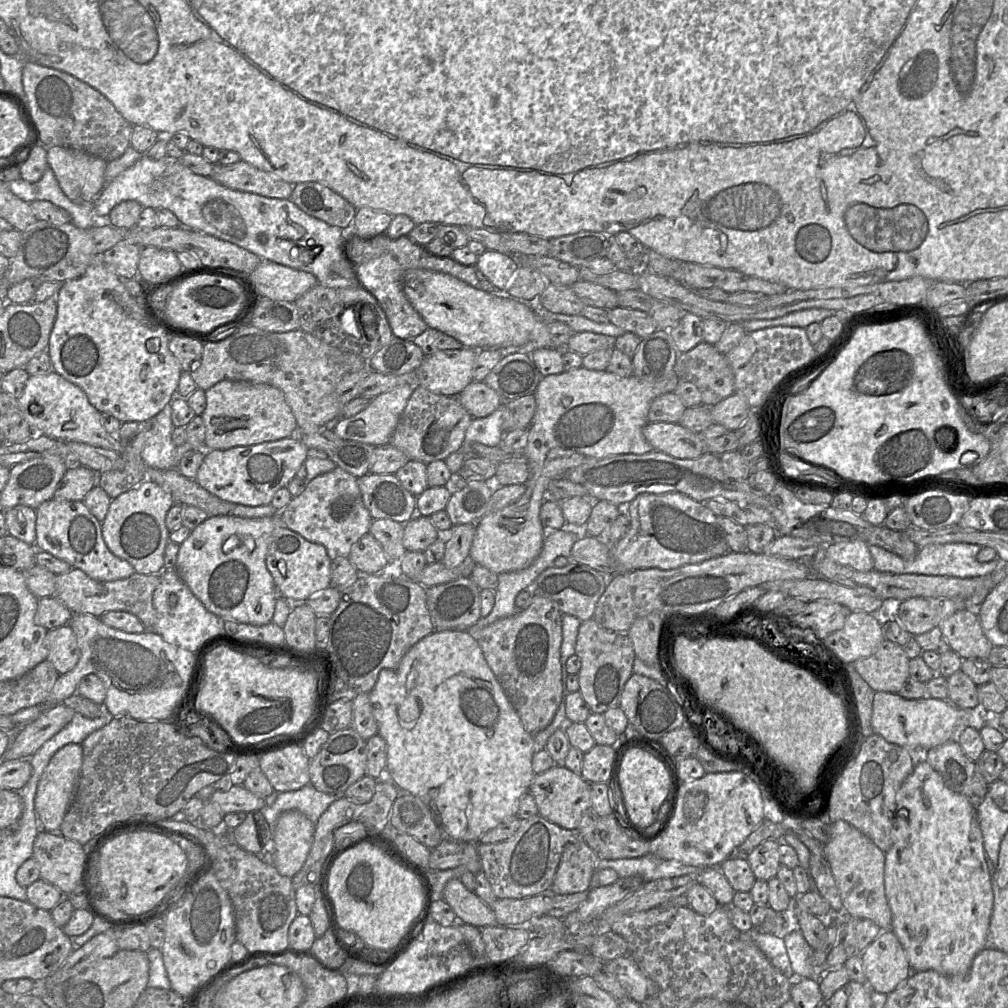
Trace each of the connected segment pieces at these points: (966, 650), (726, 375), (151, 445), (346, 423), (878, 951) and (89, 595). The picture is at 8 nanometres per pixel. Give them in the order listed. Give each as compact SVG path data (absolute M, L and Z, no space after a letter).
M961 609L938 626L950 645L962 659L987 659L992 643L985 636L976 609Z
M705 341L690 351L678 354L675 373L679 380L697 386L702 395L702 404L707 407L735 393L735 377L726 355Z
M170 402L156 416L142 423L143 429L150 430L150 437L141 453L147 467L159 470L177 469L176 446L172 442L172 431L175 427L171 414Z
M401 385L379 394L356 415L342 418L333 432L344 440L374 447L389 443L414 388Z
M892 930L881 932L860 955L866 983L878 993L891 993L912 972L906 953Z
M72 568L69 572L56 576L56 592L54 596L59 599L73 614L90 614L100 617L110 611L124 611L136 616L147 629L152 629L157 622L157 613L153 606L153 592L160 582L159 574L139 574L115 581L97 581L90 578L80 569Z

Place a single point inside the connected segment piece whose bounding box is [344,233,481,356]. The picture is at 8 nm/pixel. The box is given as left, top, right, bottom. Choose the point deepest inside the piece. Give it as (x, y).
(380, 262)

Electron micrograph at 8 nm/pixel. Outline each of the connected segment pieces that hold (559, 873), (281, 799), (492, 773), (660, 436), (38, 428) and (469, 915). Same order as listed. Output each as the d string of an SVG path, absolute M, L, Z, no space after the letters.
M584 841L566 844L550 890L559 895L588 891L598 860Z
M309 783L298 790L278 793L275 802L271 806L265 804L259 811L268 822L274 840L274 831L281 813L296 809L316 824L328 806L343 796L344 794L330 794L319 791Z
M466 630L434 631L422 638L394 668L380 671L369 698L377 721L378 734L387 744L386 770L398 789L409 791L428 806L444 837L457 842L478 842L480 836L495 828L505 818L517 816L519 801L529 792L529 786L535 776L532 770L532 757L537 747L533 735L523 727L519 715L488 666L478 641Z
M649 422L643 428L643 435L653 450L675 458L698 458L706 453L701 433L695 433L680 423Z
M55 372L30 376L18 403L35 435L45 435L63 442L82 442L120 455L123 452L123 442L117 435L106 431L101 412L91 405L85 392Z
M458 878L445 885L442 898L454 910L457 921L477 928L498 926L494 912L474 892L469 891Z

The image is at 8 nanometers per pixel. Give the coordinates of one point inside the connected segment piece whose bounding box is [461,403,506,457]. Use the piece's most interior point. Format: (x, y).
(488, 430)

